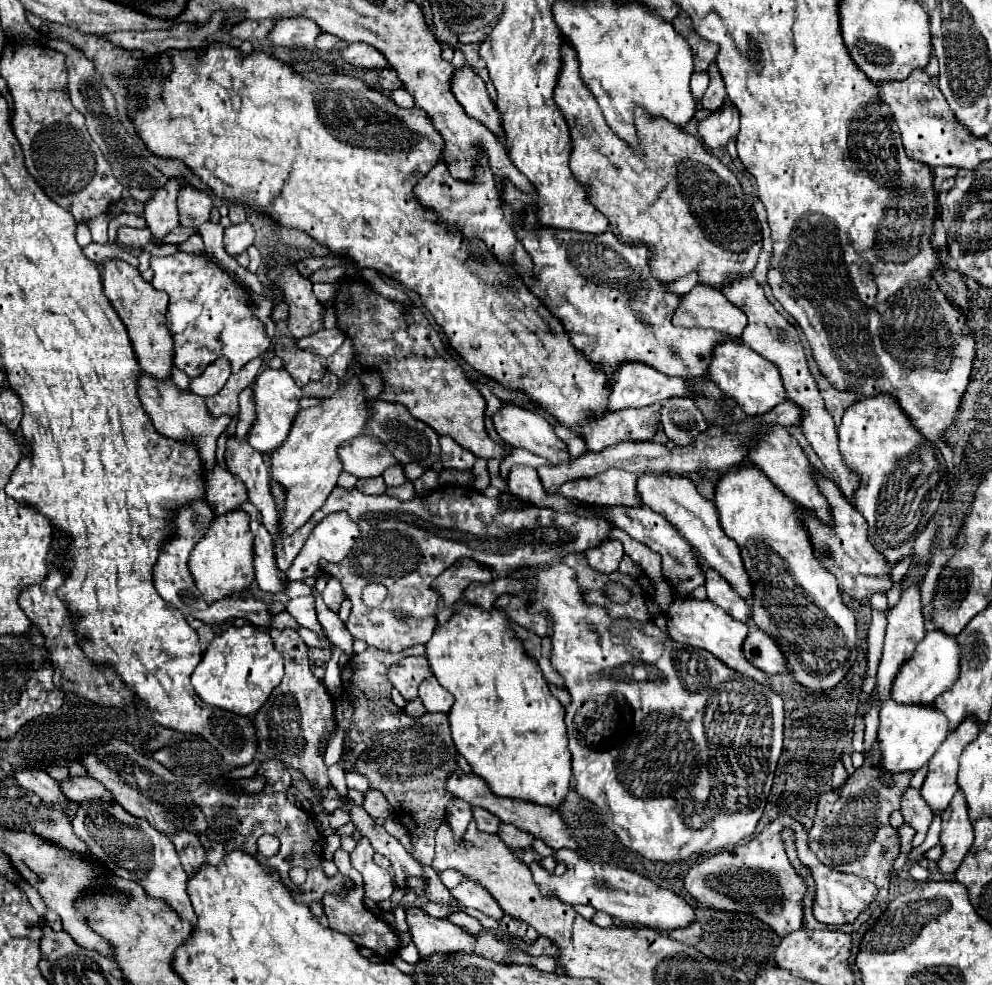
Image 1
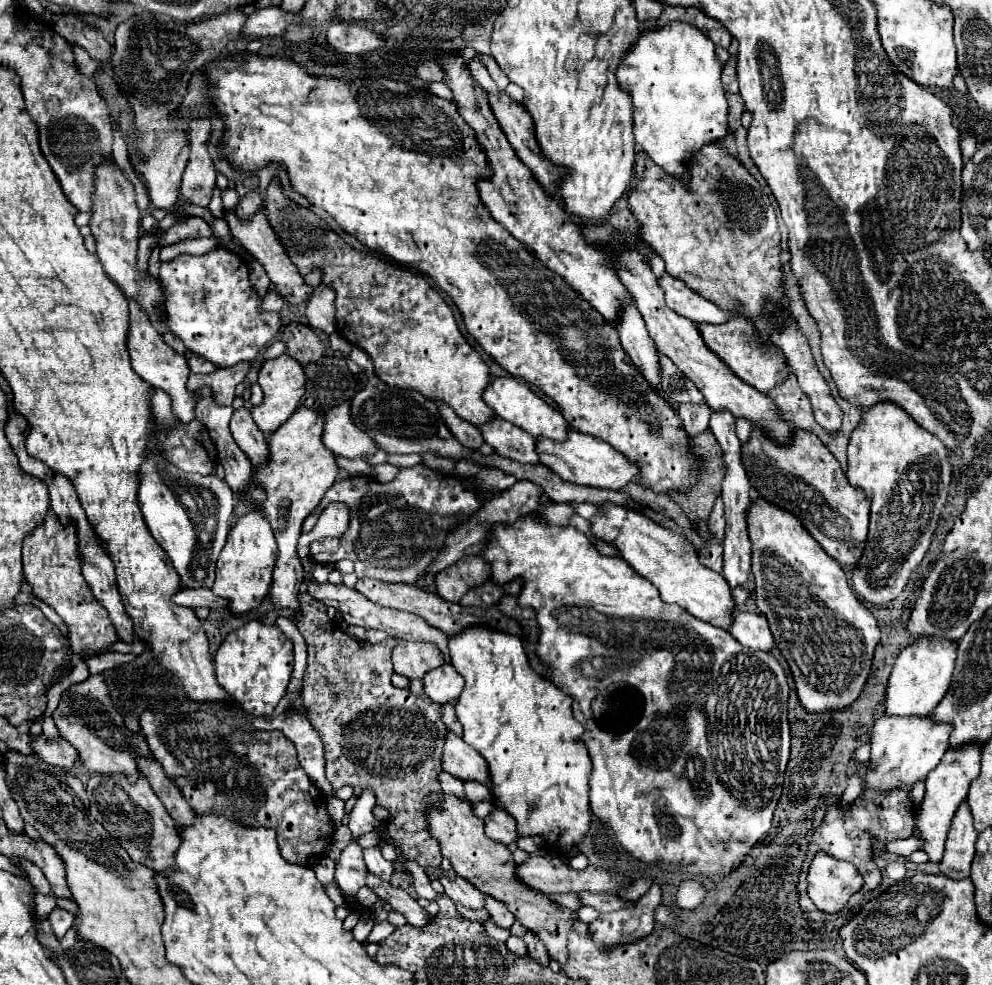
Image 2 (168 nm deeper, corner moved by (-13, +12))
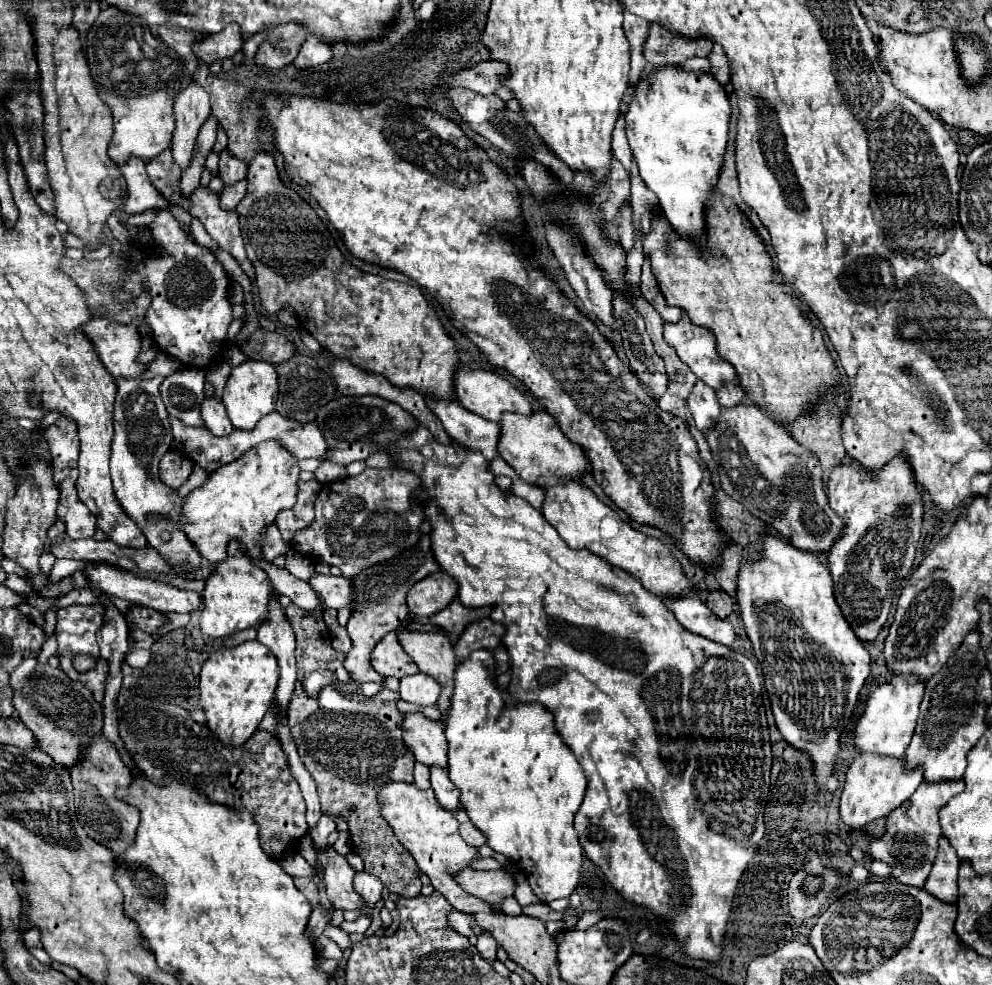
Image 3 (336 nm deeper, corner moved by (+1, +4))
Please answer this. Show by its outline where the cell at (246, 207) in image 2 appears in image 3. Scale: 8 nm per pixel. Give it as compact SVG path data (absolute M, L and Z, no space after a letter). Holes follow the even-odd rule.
M247 180L243 182L237 182L233 186L227 186L223 192L221 192L221 208L223 210L235 210L237 204L241 202L241 198L245 196L247 192Z

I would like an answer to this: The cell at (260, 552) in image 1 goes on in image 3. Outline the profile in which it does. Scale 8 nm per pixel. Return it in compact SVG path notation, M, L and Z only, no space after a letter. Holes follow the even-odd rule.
M187 368L163 380L161 384L161 400L167 406L169 416L181 420L185 426L203 428L205 422L201 418L203 404L203 386L205 386L205 370Z

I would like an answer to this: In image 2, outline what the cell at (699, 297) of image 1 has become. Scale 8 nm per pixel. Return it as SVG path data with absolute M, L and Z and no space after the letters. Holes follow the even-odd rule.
M663 274L659 278L659 286L665 292L667 306L675 310L679 316L685 316L687 320L693 320L695 324L709 322L709 324L721 324L733 318L731 312L723 312L709 300L703 300L699 294L691 292L681 280L671 278L669 274Z

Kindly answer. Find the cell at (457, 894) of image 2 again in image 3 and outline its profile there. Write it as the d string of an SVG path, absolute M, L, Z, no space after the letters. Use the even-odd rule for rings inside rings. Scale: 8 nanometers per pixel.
M453 908L453 910L447 912L447 920L449 920L451 928L455 928L457 932L461 932L461 934L465 934L465 936L471 934L471 924L469 924L469 920L473 920L473 916L469 916L467 912L459 912L459 910Z

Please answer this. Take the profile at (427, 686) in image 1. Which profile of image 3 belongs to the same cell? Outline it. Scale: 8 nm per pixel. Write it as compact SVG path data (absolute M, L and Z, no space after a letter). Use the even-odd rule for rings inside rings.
M419 672L413 676L401 678L399 694L405 702L419 704L419 706L431 706L431 704L437 704L441 686L437 684L437 680L433 680L433 676Z

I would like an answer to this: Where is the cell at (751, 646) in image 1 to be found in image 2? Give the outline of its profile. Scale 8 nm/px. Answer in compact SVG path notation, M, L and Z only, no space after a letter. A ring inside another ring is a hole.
M737 608L735 610L735 624L731 624L729 632L731 632L731 636L735 636L735 640L739 640L747 648L771 652L771 648L775 646L765 616L755 614L755 612L747 612L747 610Z

